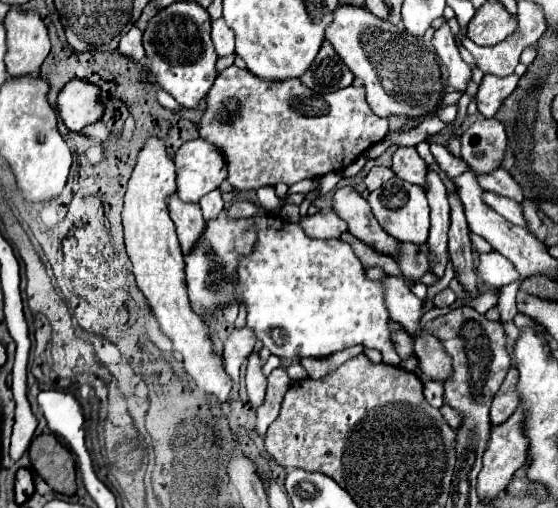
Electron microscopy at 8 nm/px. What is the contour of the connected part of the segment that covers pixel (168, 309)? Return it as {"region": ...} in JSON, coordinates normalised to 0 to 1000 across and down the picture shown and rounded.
{"region":[[[267,272],[256,295],[249,299],[246,327],[235,343],[224,378],[224,406],[217,417],[220,453],[224,453],[224,488],[238,520],[238,543],[246,567],[263,587],[289,642],[289,654],[310,673],[310,689],[324,701],[332,732],[346,744],[349,760],[360,764],[367,776],[385,780],[389,791],[396,795],[410,795],[418,748],[407,740],[400,724],[400,709],[382,685],[367,634],[339,602],[339,587],[332,571],[328,496],[317,476],[314,445],[299,413],[299,390],[317,374],[314,350],[317,350],[314,323],[296,299],[296,280],[289,280],[285,272]]]}

